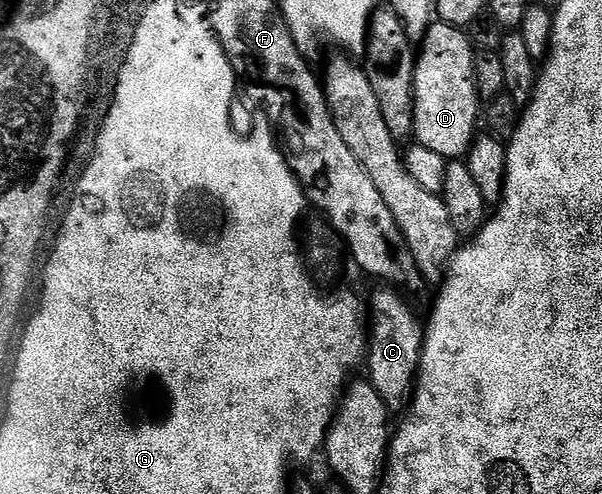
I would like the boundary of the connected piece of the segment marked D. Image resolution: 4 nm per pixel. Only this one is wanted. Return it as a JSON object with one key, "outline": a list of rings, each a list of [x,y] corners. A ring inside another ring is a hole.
{"outline":[[[442,21],[430,24],[423,36],[421,50],[415,61],[415,125],[414,142],[425,149],[431,149],[446,161],[459,161],[470,152],[477,137],[475,126],[479,123],[481,100],[475,87],[475,57],[473,44],[466,30],[454,27]]]}

